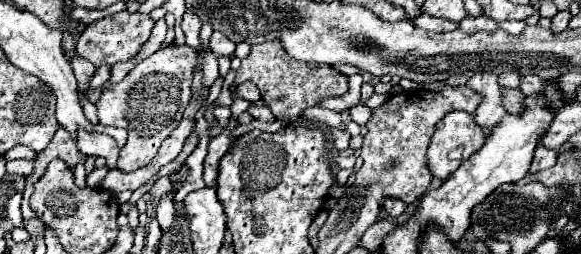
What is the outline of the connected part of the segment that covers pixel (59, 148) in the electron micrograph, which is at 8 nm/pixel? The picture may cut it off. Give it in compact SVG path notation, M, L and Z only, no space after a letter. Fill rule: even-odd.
M58 129L56 131L56 135L54 135L54 139L50 141L50 145L44 149L44 151L40 151L38 153L38 157L36 157L36 161L34 161L34 165L36 165L36 169L34 169L34 173L26 177L26 189L23 193L22 200L22 215L25 220L30 220L35 218L36 215L32 208L30 207L30 198L34 191L34 183L44 175L44 171L46 171L46 167L48 167L48 163L50 161L54 161L54 159L62 159L70 169L74 169L76 167L76 163L80 163L80 161L86 161L88 157L84 157L84 155L80 155L80 151L76 149L76 145L74 145L74 139L70 137L70 133L66 131L66 129Z

